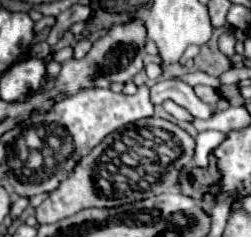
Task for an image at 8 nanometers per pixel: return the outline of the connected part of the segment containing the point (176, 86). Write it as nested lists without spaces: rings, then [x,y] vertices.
[[[179,78],[161,80],[161,82],[153,84],[151,96],[153,96],[155,104],[163,104],[165,100],[173,100],[175,104],[187,108],[195,118],[211,118],[211,114],[213,114],[213,108],[209,104],[201,102],[197,98],[197,94],[193,92],[193,88]]]

